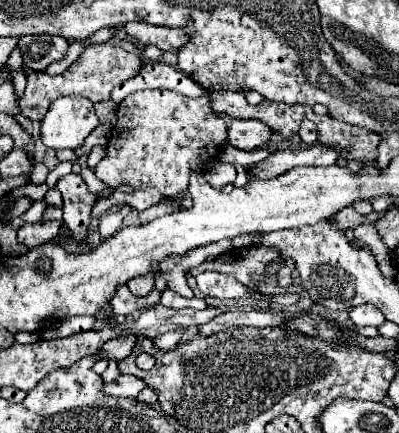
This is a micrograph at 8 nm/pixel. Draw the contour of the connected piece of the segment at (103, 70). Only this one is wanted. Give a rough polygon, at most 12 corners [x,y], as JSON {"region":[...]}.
{"region":[[110,38],[58,75],[28,74],[22,114],[40,122],[58,96],[110,100],[138,74],[140,48]]}

